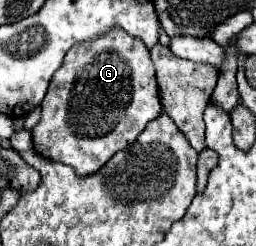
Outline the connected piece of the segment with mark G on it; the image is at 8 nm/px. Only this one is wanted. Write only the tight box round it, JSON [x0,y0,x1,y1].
[30,30,160,176]

